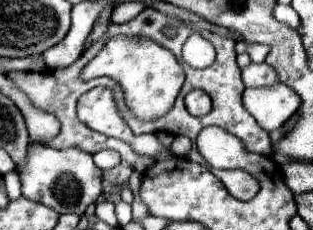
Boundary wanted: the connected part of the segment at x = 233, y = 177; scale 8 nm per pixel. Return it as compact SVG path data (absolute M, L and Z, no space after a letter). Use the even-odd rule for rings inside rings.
M210 168L210 172L222 180L222 184L226 186L226 190L238 198L238 200L250 200L258 194L258 182L254 182L254 178L250 174L246 174L244 170L216 170Z

